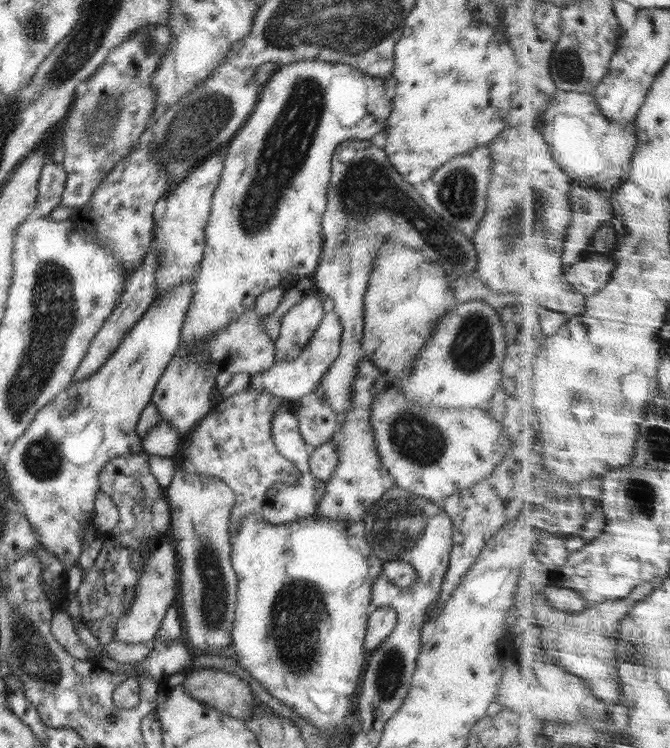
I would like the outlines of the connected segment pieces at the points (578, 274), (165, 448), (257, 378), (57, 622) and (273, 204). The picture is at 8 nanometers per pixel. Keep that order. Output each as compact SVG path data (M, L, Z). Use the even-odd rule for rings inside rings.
M589 253L584 260L574 266L565 266L566 278L572 285L586 296L594 295L612 280L615 270L613 254Z
M162 418L156 428L152 428L146 436L141 437L141 450L146 451L148 455L154 454L154 456L173 458L176 451L180 449L181 436L174 426L170 426Z
M333 310L324 313L323 320L299 356L286 361L275 361L268 370L252 375L250 387L254 387L256 391L268 391L280 400L284 400L285 403L290 400L299 400L302 396L317 391L324 374L330 370L330 366L340 354L341 338L342 324L338 314Z
M63 608L53 611L54 618L51 620L51 631L53 637L59 644L70 654L70 656L78 660L91 660L87 646L85 646L74 629L74 622L66 616Z
M300 60L298 63L279 65L271 80L260 89L259 100L257 101L251 116L239 128L239 131L232 137L226 146L224 153L224 166L219 181L219 187L214 189L212 195L212 207L205 232L205 249L199 271L194 277L194 296L188 306L188 314L182 327L182 340L179 347L186 349L194 343L206 343L206 337L212 335L212 331L224 328L232 320L241 316L246 309L254 307L256 298L276 286L291 286L294 282L311 276L315 272L322 252L322 229L321 220L327 205L327 188L331 180L331 160L335 156L338 145L352 144L355 141L374 140L380 141L384 133L385 124L391 114L392 104L387 98L388 86L376 78L349 65L334 62L323 62L322 60Z

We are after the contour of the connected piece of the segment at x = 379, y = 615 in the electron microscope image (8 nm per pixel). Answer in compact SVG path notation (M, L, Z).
M392 606L378 607L368 615L365 648L370 654L388 635L392 633L397 623L397 614Z

